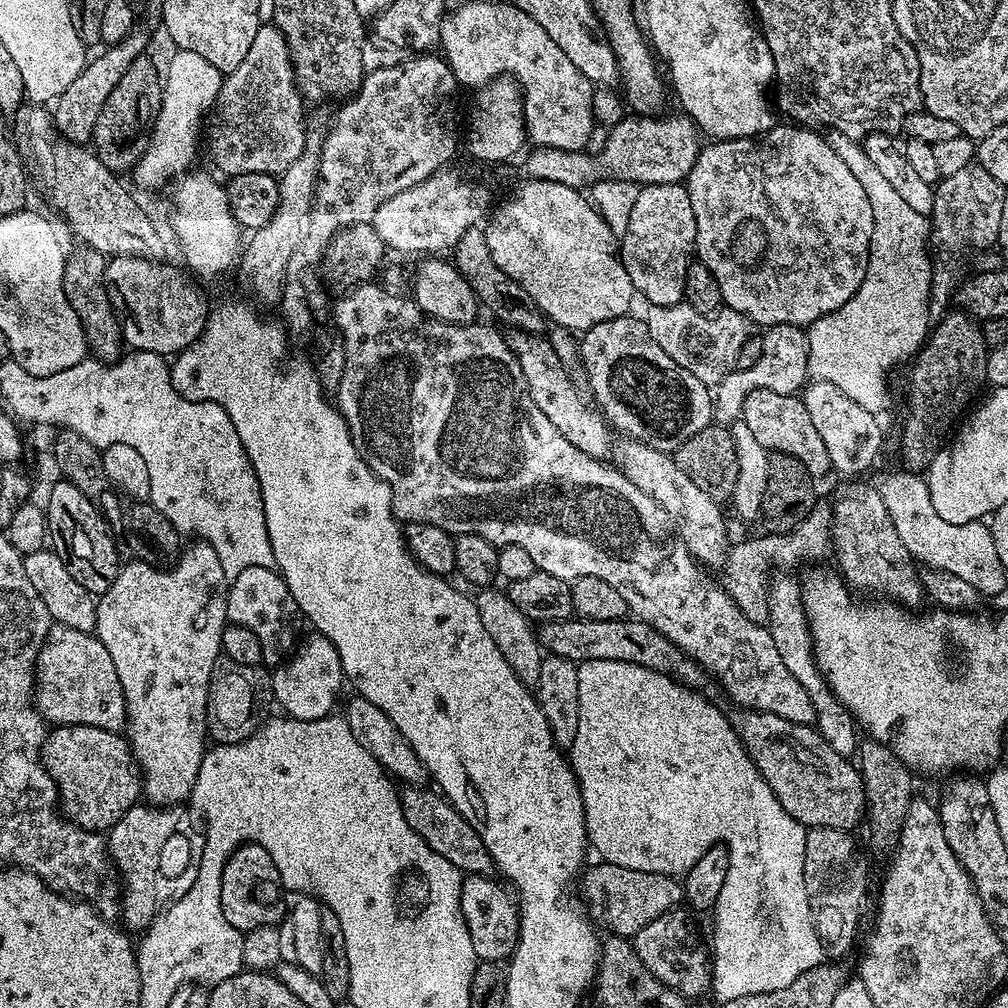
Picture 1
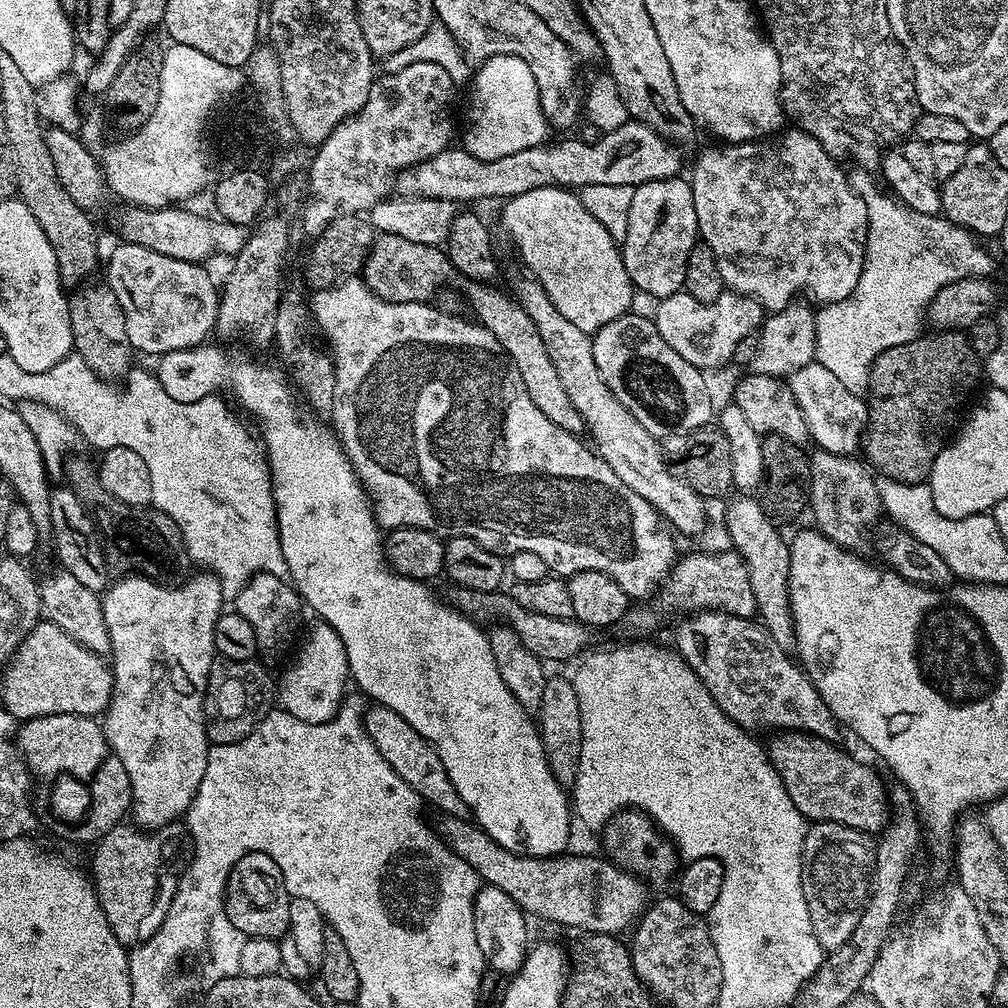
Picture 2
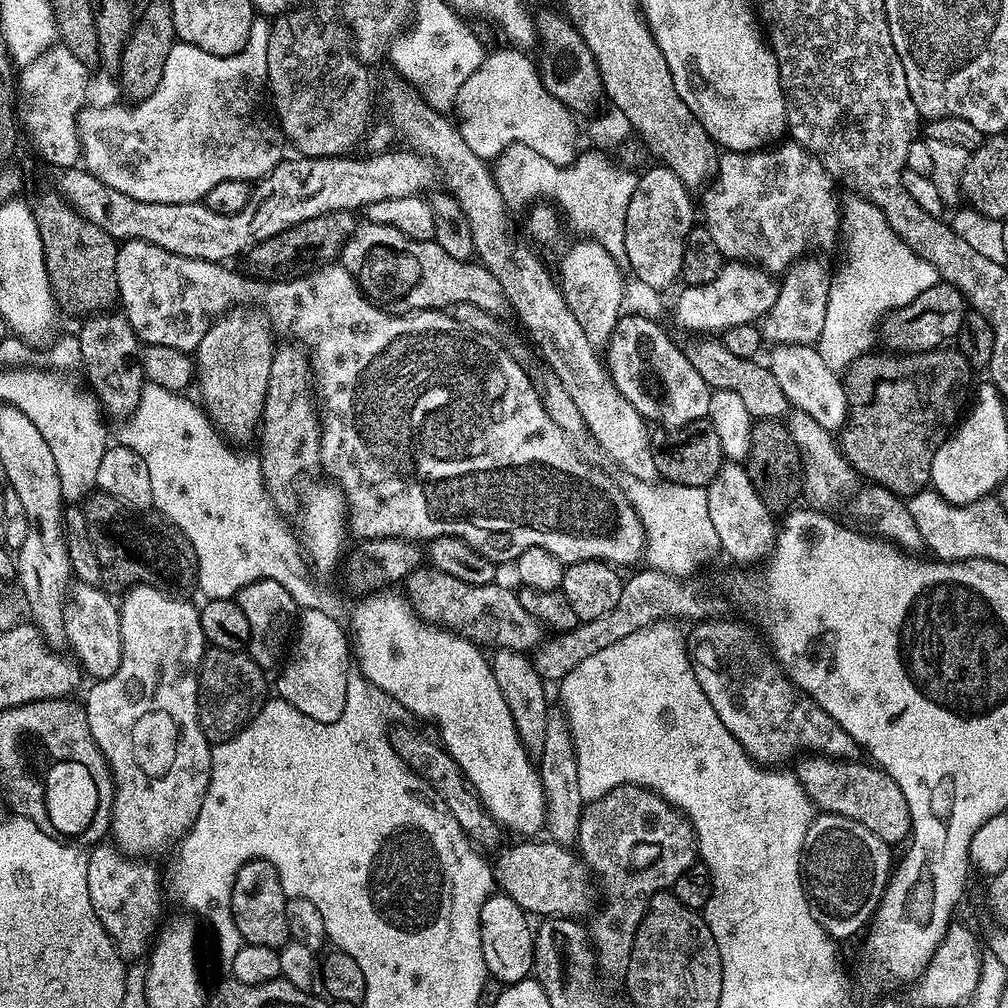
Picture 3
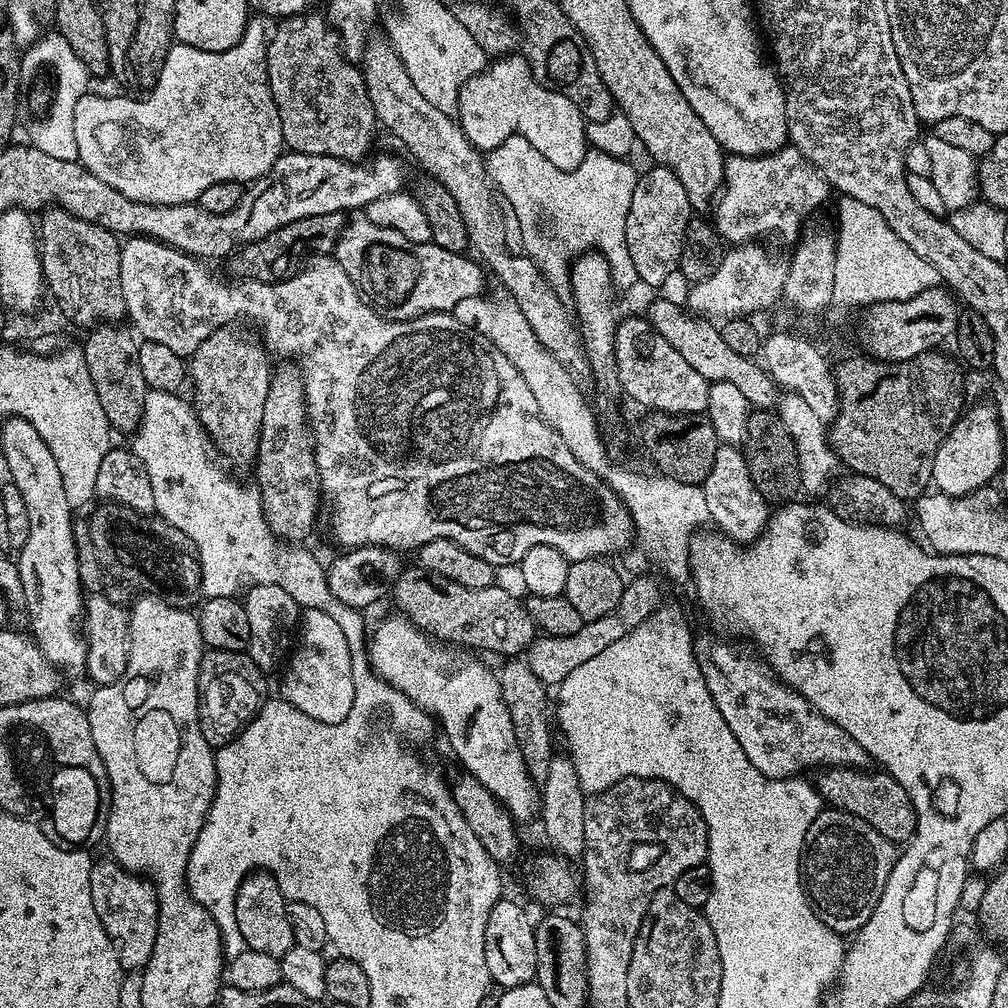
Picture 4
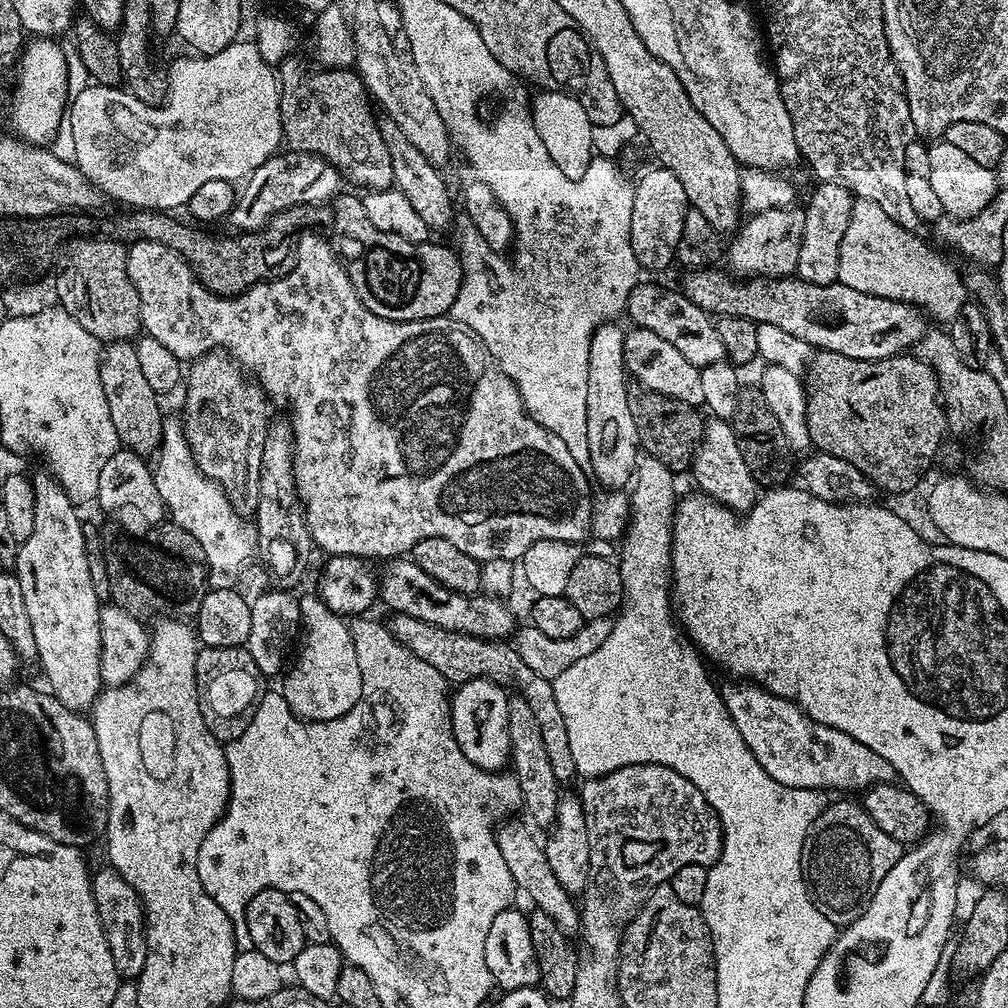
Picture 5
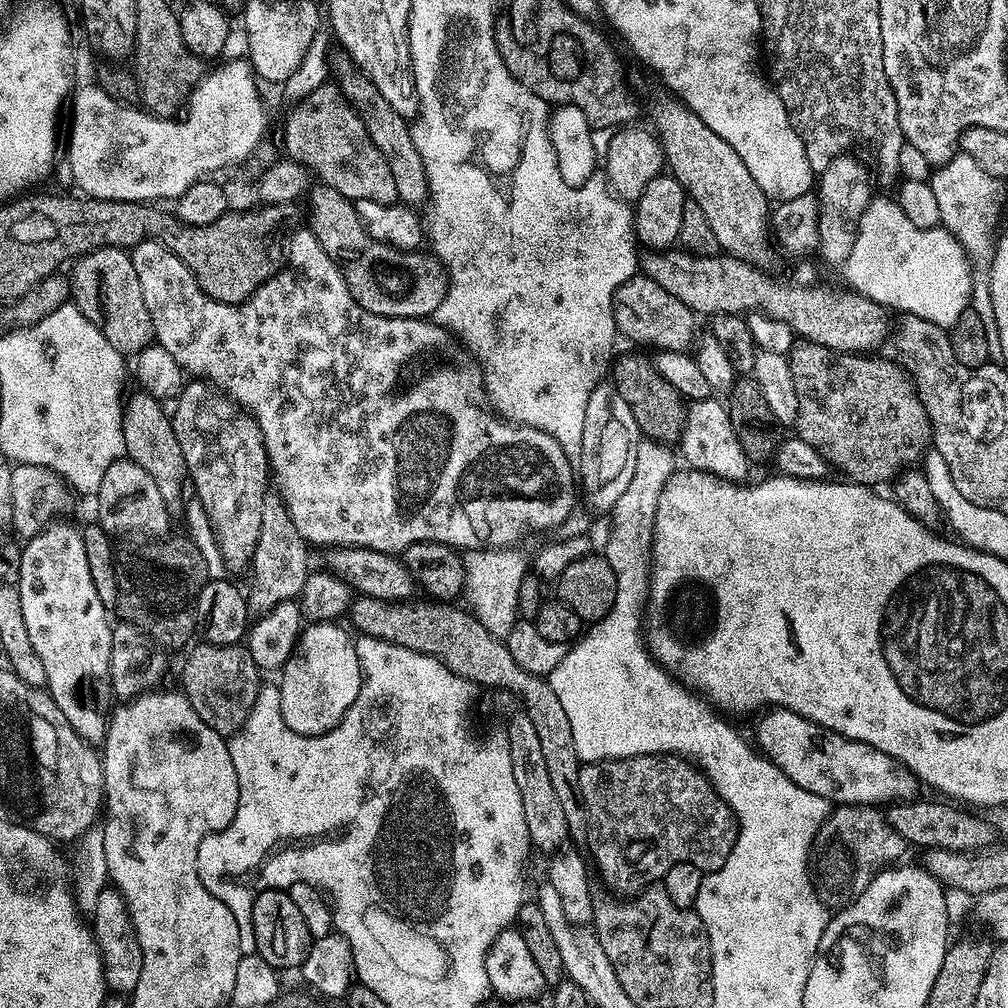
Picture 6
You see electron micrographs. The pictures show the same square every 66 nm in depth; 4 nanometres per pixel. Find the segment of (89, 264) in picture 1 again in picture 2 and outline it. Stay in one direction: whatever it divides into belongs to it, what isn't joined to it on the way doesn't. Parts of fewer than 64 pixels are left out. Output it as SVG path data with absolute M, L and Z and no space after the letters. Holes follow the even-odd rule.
M85 282L75 289L76 293L71 293L68 296L68 309L70 310L70 326L72 327L72 346L75 352L75 355L78 355L82 358L82 362L86 362L86 366L90 366L90 370L94 370L94 374L102 380L109 382L120 382L127 377L128 373L132 371L134 367L134 361L132 361L132 356L134 357L134 349L132 343L130 342L130 334L126 334L126 314L122 310L122 306L118 302L116 297L115 287L111 283L103 282L104 284L92 284L96 282Z

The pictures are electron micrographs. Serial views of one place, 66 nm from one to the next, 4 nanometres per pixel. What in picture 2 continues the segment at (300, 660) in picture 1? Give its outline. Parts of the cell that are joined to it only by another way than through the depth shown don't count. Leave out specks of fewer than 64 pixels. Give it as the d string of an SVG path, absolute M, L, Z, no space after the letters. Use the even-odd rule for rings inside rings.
M316 622L302 644L303 640L300 653L298 648L291 657L292 665L281 680L279 677L278 704L283 711L294 714L294 718L302 718L302 722L321 724L333 720L346 699L344 687L350 684L346 646L342 646L342 638L338 638L336 631L323 622Z

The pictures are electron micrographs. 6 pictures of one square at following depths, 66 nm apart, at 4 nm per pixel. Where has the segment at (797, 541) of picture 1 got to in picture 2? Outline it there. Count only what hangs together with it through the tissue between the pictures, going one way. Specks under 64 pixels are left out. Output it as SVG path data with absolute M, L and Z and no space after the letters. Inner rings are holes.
M730 548L709 553L696 552L675 561L660 586L663 604L672 610L680 610L682 614L722 611L732 616L753 619L757 615L757 599L754 598L743 557Z

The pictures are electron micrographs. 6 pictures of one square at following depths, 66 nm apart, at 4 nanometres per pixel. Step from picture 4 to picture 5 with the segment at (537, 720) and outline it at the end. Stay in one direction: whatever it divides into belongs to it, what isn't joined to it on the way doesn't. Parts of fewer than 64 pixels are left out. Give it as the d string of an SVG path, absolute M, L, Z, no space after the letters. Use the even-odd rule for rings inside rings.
M518 694L508 698L508 733L510 734L510 772L520 784L522 812L532 816L532 820L543 830L551 829L556 821L558 802L562 795L561 781L554 778L550 758L546 755L546 745L542 742L542 730L530 710L529 703Z

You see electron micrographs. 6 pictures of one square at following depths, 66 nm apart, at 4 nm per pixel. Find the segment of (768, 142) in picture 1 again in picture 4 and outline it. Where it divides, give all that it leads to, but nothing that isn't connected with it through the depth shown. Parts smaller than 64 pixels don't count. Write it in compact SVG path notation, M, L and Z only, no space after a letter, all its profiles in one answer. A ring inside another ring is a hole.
M785 146L765 156L729 155L724 162L724 183L714 204L716 233L732 246L772 235L795 241L809 223L808 215L827 202L828 192L828 179L794 147Z

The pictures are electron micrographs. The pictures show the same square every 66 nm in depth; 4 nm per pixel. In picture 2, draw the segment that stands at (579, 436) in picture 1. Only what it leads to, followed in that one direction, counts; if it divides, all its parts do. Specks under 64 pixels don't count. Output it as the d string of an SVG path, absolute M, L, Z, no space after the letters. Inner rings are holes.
M468 282L464 286L473 310L480 315L477 316L479 323L488 328L494 338L498 338L502 350L506 350L514 366L518 366L518 374L526 386L526 394L530 394L530 399L534 401L534 406L538 406L538 410L542 410L542 414L546 414L546 418L550 418L554 426L573 434L583 433L585 427L582 414L574 410L574 402L570 402L562 381L558 379L558 370L546 351L542 334L538 334L538 326L534 326L534 318L530 318L530 314L526 314L526 310L522 310L522 306L509 293L507 296L506 293L492 288L496 286L489 286L484 282Z

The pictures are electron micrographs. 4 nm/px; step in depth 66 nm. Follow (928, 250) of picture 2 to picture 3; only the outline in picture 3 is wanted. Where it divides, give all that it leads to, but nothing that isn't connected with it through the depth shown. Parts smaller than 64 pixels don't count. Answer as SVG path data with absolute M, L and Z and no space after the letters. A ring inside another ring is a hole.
M848 194L842 200L842 230L848 234L848 265L844 268L840 280L833 279L828 286L826 302L826 322L822 322L822 334L818 341L818 351L822 354L822 362L837 370L843 369L858 359L859 356L871 353L876 340L876 327L884 315L904 309L914 302L922 290L930 290L930 286L938 283L936 268L926 262L917 252L912 250L903 237L899 236L887 221L886 214L874 202L859 194Z

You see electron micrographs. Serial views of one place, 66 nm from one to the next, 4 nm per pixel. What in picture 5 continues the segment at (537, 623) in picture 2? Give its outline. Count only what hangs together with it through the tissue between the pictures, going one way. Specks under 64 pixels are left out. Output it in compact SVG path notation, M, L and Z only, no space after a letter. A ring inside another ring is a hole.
M392 558L385 564L388 565L385 566L384 573L381 571L378 576L378 596L382 604L384 600L385 606L390 610L389 613L418 618L422 622L428 622L442 630L454 630L462 634L477 636L483 640L504 642L516 632L518 625L503 599L491 594L477 594L471 597L462 592L450 590L446 586L434 582L434 578L430 578L430 574L426 574L426 570L422 570L422 566L418 566L411 558Z

